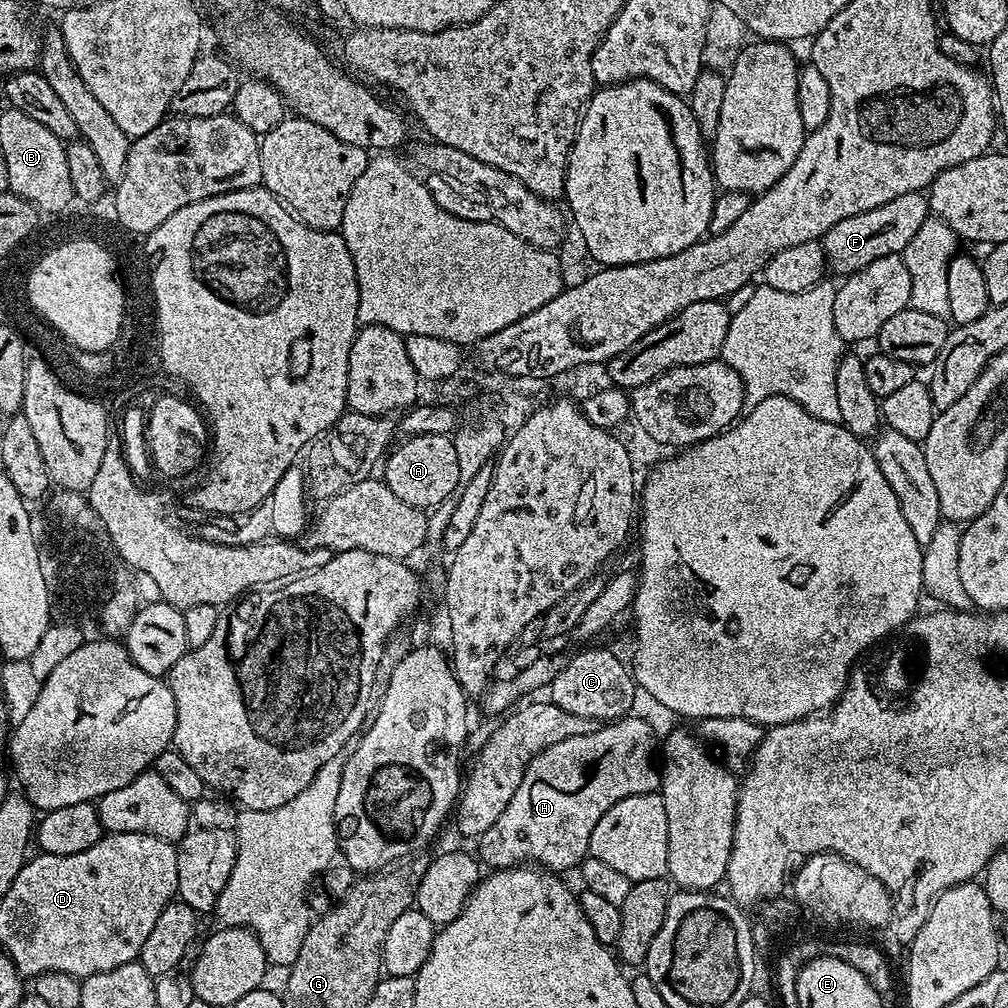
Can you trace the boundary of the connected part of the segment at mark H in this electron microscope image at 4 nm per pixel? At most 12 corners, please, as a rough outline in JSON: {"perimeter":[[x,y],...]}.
{"perimeter":[[629,714],[535,756],[478,837],[492,870],[557,874],[602,814],[659,789]]}

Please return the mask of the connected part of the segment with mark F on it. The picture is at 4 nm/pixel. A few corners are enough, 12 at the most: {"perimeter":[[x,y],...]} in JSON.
{"perimeter":[[923,191],[842,218],[822,237],[847,278],[901,255],[929,218]]}

